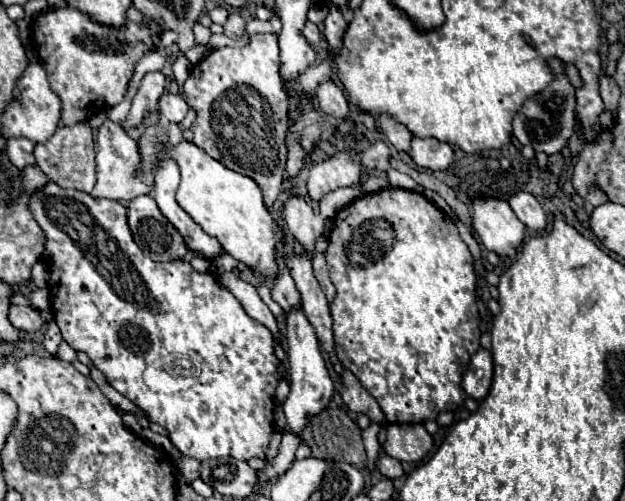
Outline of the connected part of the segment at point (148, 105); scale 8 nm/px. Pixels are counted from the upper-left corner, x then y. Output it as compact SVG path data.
M151 71L147 73L141 83L139 83L139 89L137 89L137 95L133 97L133 103L131 103L131 111L125 119L125 127L131 127L131 125L139 125L141 119L157 109L157 101L159 97L165 93L165 75L161 71Z

